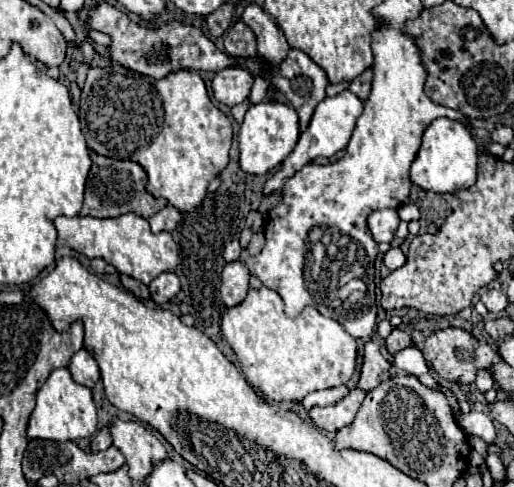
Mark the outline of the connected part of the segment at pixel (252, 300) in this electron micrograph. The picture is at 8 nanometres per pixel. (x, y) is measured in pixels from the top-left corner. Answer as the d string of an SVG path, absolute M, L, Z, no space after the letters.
M260 287L258 291L250 289L240 305L226 309L226 313L222 315L222 333L232 347L236 359L240 361L242 373L246 375L248 383L260 389L262 395L272 401L302 401L312 391L322 391L348 383L348 379L356 371L356 339L348 335L338 321L316 313L316 309L304 309L298 317L290 319L284 313L284 303L280 295L268 287Z

